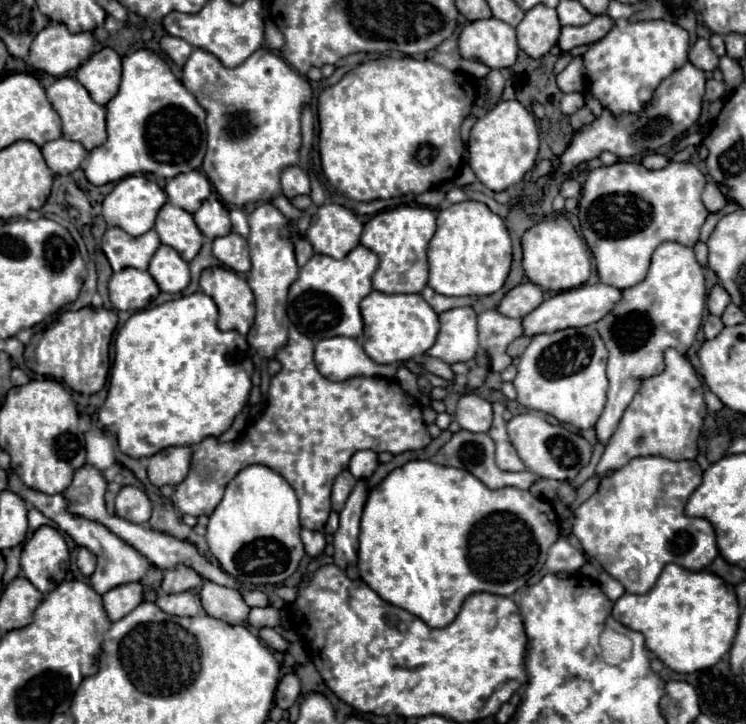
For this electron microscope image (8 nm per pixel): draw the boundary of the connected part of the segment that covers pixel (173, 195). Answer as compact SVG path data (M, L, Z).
M192 170L188 174L178 174L170 178L164 192L174 206L194 214L200 208L200 204L210 196L210 182L204 176L204 172Z

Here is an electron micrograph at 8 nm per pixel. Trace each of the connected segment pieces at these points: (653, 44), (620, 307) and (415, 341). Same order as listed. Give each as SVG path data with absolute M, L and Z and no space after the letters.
M646 20L628 22L624 28L612 28L608 36L592 44L582 58L594 96L604 108L620 114L642 110L658 84L688 62L688 48L690 38L682 26L666 20Z
M662 242L650 260L648 276L632 286L624 288L624 300L596 322L596 330L608 348L608 400L606 408L596 422L596 434L600 442L608 442L614 434L618 420L644 378L664 370L664 350L676 348L686 354L696 340L702 324L706 304L706 284L702 266L694 258L694 250L678 242Z
M372 290L362 302L360 312L364 320L364 352L376 364L394 364L422 356L438 336L438 314L426 304L420 294L384 294Z

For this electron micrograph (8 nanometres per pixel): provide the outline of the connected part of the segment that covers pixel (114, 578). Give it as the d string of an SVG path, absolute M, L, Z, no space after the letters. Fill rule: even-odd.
M16 474L10 476L10 490L20 494L24 500L28 500L34 508L38 508L44 516L52 518L60 530L64 530L66 534L72 536L72 540L78 544L78 546L84 546L88 548L90 552L94 552L98 556L98 566L96 566L96 572L90 576L90 586L98 592L98 594L104 594L120 584L126 584L126 582L140 582L146 574L146 570L150 568L150 562L138 552L134 550L130 544L126 544L124 540L120 540L116 534L112 534L106 526L98 524L98 522L92 522L92 520L86 520L82 516L74 516L68 512L66 508L66 498L62 494L54 494L54 496L48 496L48 494L42 494L42 492L36 492L36 490L30 490L26 488Z

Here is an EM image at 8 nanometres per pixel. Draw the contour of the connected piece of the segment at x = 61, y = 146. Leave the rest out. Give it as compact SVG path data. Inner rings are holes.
M58 138L42 146L42 156L54 174L70 174L86 158L86 150L80 142Z

